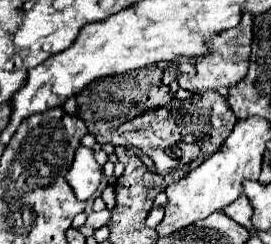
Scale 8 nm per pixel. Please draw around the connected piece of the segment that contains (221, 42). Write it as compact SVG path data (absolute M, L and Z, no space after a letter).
M242 18L242 22L226 32L220 32L210 40L210 54L196 60L196 74L178 74L176 82L180 88L186 88L190 92L204 92L204 90L216 90L218 86L234 86L238 84L248 70L248 56L250 56L250 44L253 39L252 18Z

